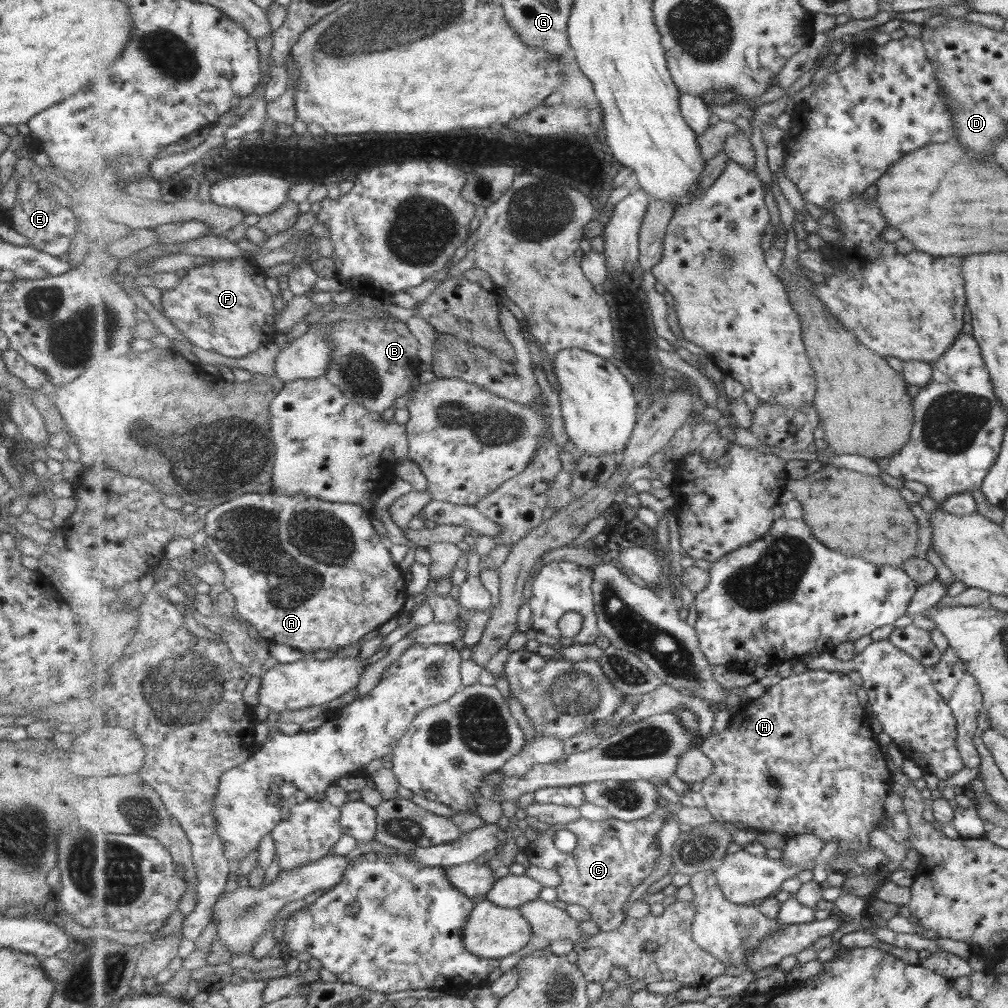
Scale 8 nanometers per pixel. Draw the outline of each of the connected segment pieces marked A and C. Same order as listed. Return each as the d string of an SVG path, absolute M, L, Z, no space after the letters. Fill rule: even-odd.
M250 493L225 502L213 509L209 509L206 516L205 546L215 556L217 563L224 570L224 586L226 590L236 598L236 610L239 617L254 626L260 638L266 639L269 644L286 644L301 651L313 652L314 650L331 650L347 646L347 644L359 642L365 634L379 630L389 620L396 617L402 610L408 608L411 595L408 593L406 577L399 569L399 564L393 562L393 556L388 550L388 544L384 541L375 526L371 524L372 516L367 514L357 504L343 504L341 502L325 502L319 498L311 498L309 495L285 495L276 493Z
M661 805L651 816L633 822L610 816L601 821L581 817L563 826L577 836L572 852L561 852L555 847L553 834L558 826L539 833L536 842L529 843L524 850L533 865L555 869L561 875L561 884L556 888L558 899L567 904L585 906L600 930L617 930L627 917L623 913L625 902L657 868L657 860L661 856L661 850L656 845L657 834L665 826L672 808Z

